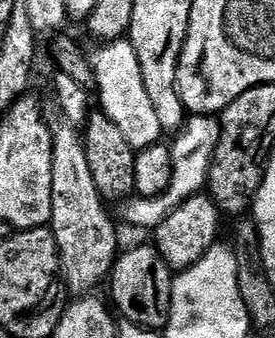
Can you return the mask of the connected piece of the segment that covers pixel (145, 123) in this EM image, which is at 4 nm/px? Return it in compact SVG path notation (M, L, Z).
M119 40L99 45L99 50L92 54L96 94L102 97L101 113L106 114L124 132L128 144L135 152L147 150L149 146L159 145L164 131L156 116L156 108L152 108L152 100L148 100L148 88L144 86L144 76L140 72L140 64L136 60L134 45L129 40Z

